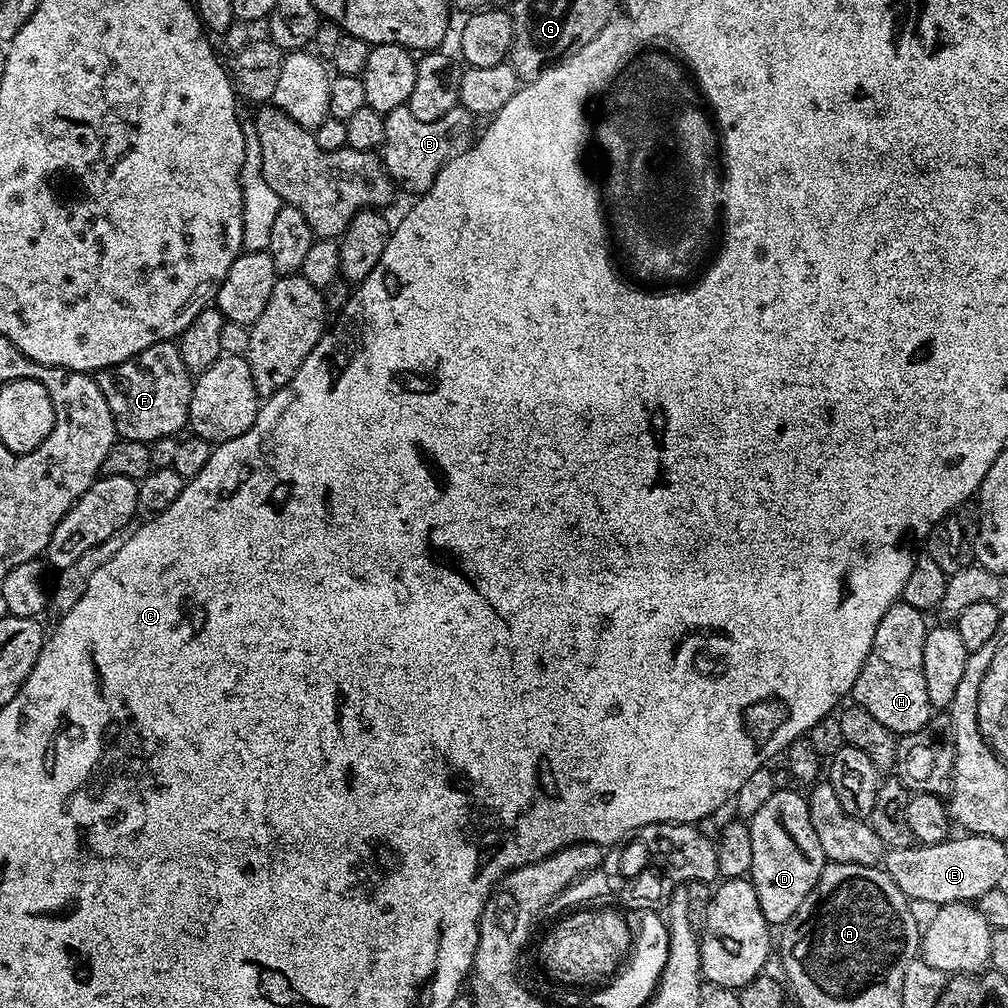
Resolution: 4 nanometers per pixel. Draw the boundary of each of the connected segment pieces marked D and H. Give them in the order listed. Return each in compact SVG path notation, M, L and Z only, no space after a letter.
M775 791L773 796L759 807L758 812L750 817L748 824L750 846L754 850L750 879L756 891L758 906L762 906L762 914L770 926L782 926L794 914L794 910L802 906L806 894L814 890L826 863L822 842L818 842L818 834L814 834L814 822L810 822L807 799L794 791Z
M897 602L882 614L878 630L874 630L874 642L870 654L861 666L850 696L855 707L870 710L882 726L897 734L920 732L934 715L930 694L926 694L926 674L922 670L922 650L926 646L926 634L930 627L924 621L925 613L914 606Z

